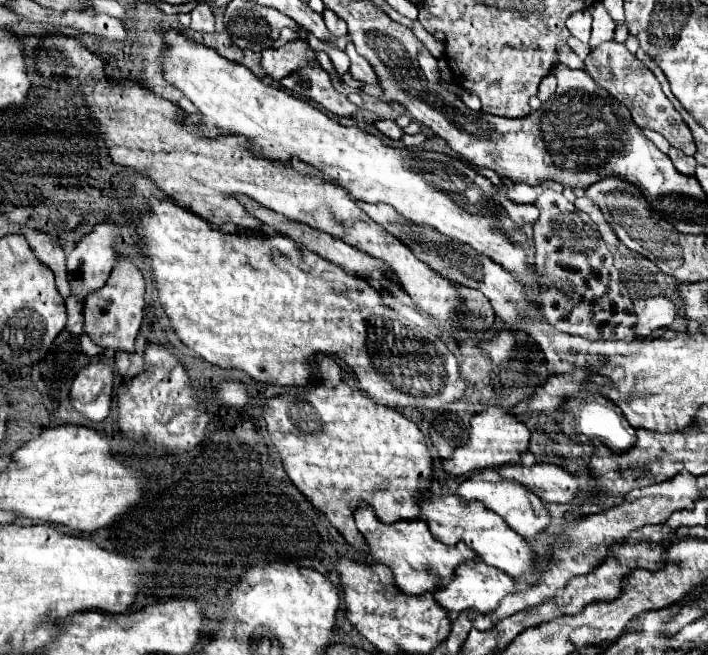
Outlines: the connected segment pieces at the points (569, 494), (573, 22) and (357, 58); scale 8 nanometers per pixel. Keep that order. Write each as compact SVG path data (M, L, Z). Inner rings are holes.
M535 463L531 467L503 465L499 475L505 481L521 483L543 503L569 503L575 497L575 477L551 463Z
M577 11L569 17L567 21L567 29L571 31L571 35L575 35L579 41L587 43L589 35L591 35L591 17L587 11Z
M347 43L345 47L345 53L349 55L349 73L353 79L359 79L359 81L365 81L365 83L377 83L377 77L373 77L373 69L369 69L367 61L353 49L353 43Z

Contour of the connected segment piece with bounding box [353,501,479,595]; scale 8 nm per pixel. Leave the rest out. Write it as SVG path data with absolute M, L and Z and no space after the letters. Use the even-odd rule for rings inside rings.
M361 501L361 505L355 509L353 515L355 515L357 529L365 537L365 543L369 545L371 555L375 557L375 561L379 561L391 569L395 585L403 593L421 595L421 593L433 591L435 583L447 581L459 563L479 559L477 553L473 553L465 543L457 543L457 545L449 547L449 545L437 541L429 533L429 527L425 525L425 521L409 519L409 521L397 521L397 523L385 525L375 517L373 509L365 501Z

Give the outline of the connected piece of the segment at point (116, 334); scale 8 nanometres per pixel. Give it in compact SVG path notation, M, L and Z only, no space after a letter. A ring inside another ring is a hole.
M119 259L113 267L107 283L97 293L89 295L83 305L85 317L85 335L89 335L99 347L103 347L105 355L115 355L119 351L133 353L133 343L139 333L143 321L143 305L145 305L145 281L139 269L131 259Z

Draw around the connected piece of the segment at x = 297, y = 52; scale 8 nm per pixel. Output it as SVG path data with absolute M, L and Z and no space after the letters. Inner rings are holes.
M301 39L289 41L283 47L267 47L261 53L261 67L267 73L267 77L281 81L285 73L291 73L301 65L301 61L313 59L311 53L305 53L305 43Z

